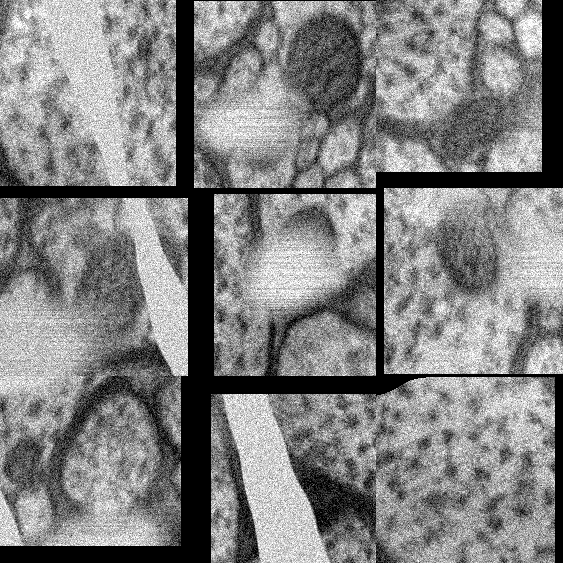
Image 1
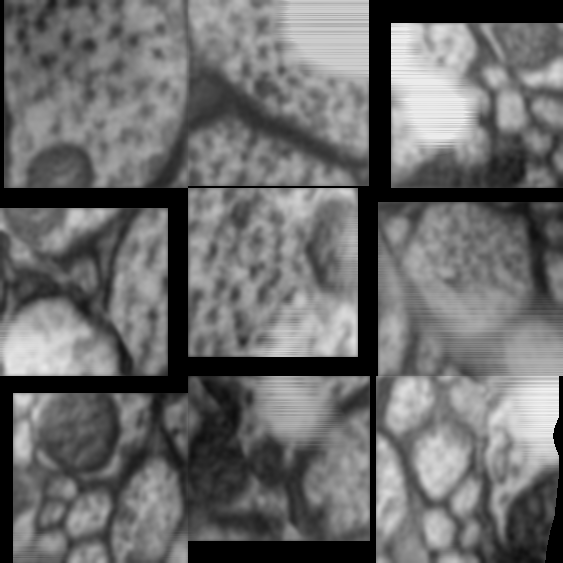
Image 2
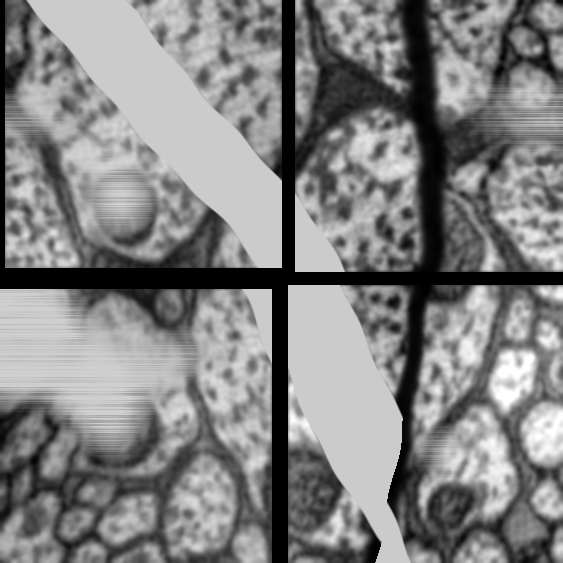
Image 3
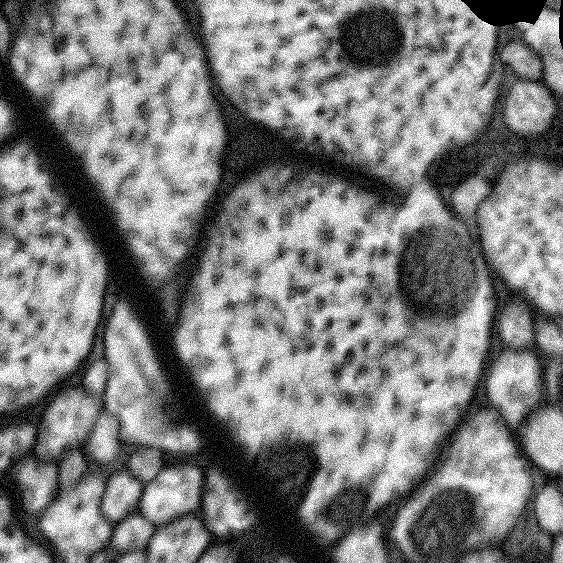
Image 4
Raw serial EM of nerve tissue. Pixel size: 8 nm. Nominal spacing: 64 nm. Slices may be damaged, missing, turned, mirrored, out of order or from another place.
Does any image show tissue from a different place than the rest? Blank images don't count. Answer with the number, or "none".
none

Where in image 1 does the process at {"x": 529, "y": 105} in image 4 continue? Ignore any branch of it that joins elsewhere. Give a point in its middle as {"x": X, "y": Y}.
{"x": 502, "y": 73}

